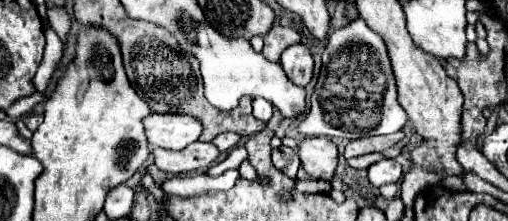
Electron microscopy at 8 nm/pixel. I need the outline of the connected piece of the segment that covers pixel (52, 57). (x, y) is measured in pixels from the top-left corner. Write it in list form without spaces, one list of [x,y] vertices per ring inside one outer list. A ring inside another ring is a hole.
[[[51,26],[45,28],[45,36],[47,36],[47,46],[45,46],[45,56],[43,56],[43,62],[33,78],[33,86],[35,86],[35,92],[43,92],[47,88],[47,82],[57,66],[57,62],[61,60],[61,54],[63,54],[63,42],[61,38],[55,34],[55,30]]]

